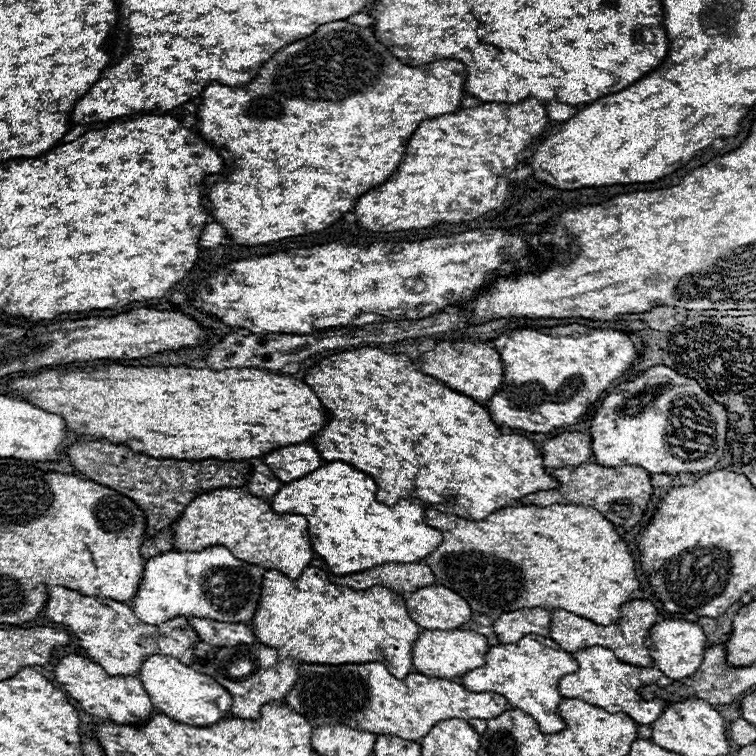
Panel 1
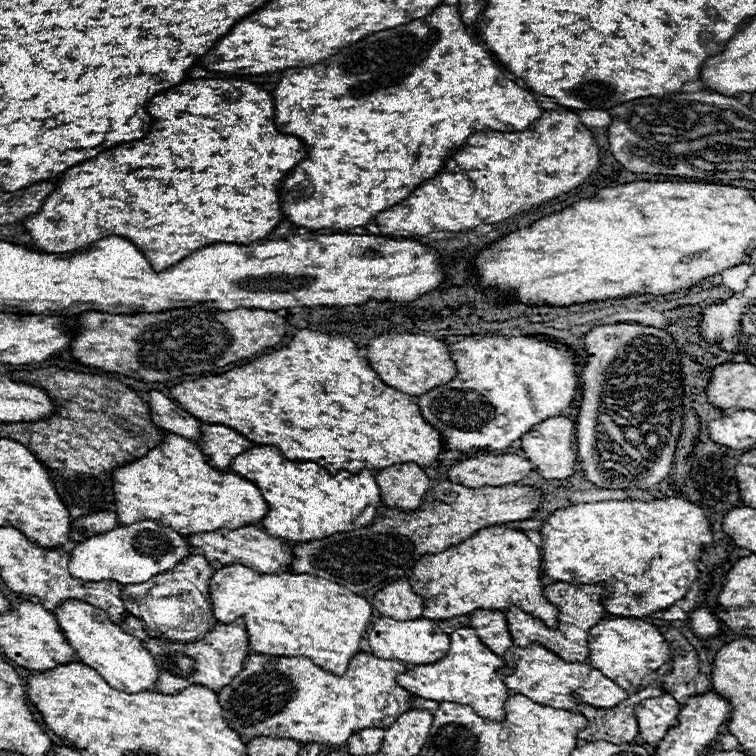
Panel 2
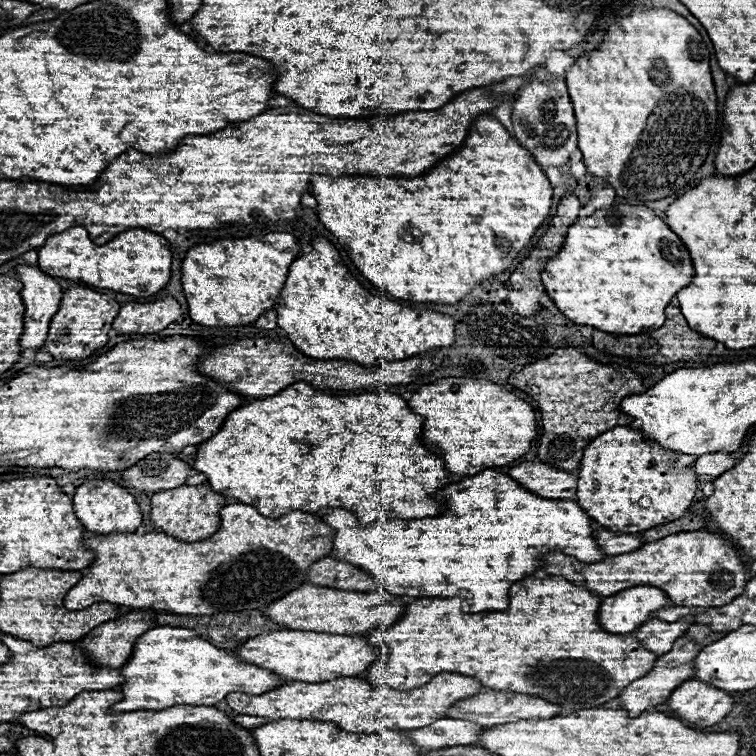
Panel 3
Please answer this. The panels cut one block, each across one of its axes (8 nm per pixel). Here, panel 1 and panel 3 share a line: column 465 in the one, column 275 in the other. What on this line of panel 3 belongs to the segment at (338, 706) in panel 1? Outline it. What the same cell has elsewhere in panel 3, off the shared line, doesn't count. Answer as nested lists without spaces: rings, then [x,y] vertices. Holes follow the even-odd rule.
[[[438,674],[428,684],[416,690],[394,690],[384,684],[370,686],[362,678],[336,678],[328,682],[288,682],[282,684],[266,694],[250,696],[232,692],[226,696],[228,706],[236,714],[248,714],[248,716],[262,716],[268,720],[316,720],[316,722],[332,722],[338,728],[346,732],[362,732],[362,734],[374,734],[382,728],[392,730],[416,730],[432,724],[432,720],[438,720],[444,716],[446,708],[452,706],[456,700],[464,700],[468,696],[474,696],[480,692],[482,686],[470,676],[462,674]]]

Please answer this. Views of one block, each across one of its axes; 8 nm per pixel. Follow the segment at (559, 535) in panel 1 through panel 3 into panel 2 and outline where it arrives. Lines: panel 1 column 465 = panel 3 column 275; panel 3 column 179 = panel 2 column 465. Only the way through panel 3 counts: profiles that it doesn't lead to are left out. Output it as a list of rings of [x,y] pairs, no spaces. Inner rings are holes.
[[[490,526],[438,554],[422,556],[412,568],[410,586],[424,598],[422,616],[428,620],[448,620],[478,608],[506,610],[516,606],[538,616],[548,628],[556,628],[558,610],[542,596],[540,562],[540,548],[524,532]]]

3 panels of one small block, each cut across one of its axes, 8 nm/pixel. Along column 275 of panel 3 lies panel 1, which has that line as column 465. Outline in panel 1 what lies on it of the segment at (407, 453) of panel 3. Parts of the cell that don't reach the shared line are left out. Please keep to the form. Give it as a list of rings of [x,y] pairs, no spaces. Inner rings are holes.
[[[371,346],[360,347],[358,350],[350,350],[350,352],[340,352],[340,354],[334,354],[334,356],[326,356],[316,366],[312,366],[304,376],[304,382],[316,392],[316,396],[322,400],[322,406],[328,412],[328,422],[310,440],[314,444],[314,448],[318,450],[320,458],[328,460],[328,462],[342,460],[342,462],[358,468],[360,472],[366,472],[368,476],[372,476],[376,486],[378,486],[376,500],[382,502],[382,504],[394,506],[400,498],[418,498],[418,500],[424,500],[426,504],[430,504],[430,506],[438,508],[440,512],[458,514],[460,518],[466,518],[466,520],[484,520],[494,510],[506,506],[508,500],[520,500],[522,496],[526,496],[530,492],[540,492],[542,488],[556,488],[558,486],[556,480],[550,474],[544,472],[540,450],[536,450],[532,440],[518,436],[518,434],[510,434],[510,436],[500,434],[500,428],[490,420],[490,414],[484,406],[480,406],[478,402],[474,402],[472,398],[468,398],[460,392],[446,390],[444,384],[440,384],[440,382],[432,380],[430,376],[422,374],[420,370],[416,370],[412,360],[406,354],[386,354],[379,348]]]

